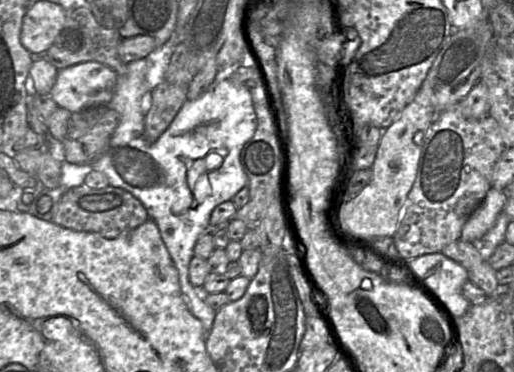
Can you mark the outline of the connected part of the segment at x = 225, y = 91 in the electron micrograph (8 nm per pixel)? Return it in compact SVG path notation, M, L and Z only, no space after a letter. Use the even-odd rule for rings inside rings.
M174 31L164 45L147 57L127 64L127 73L118 77L116 92L107 104L120 114L120 122L110 139L107 151L91 167L93 171L106 175L110 186L122 188L140 200L147 210L149 220L157 224L162 240L178 270L183 300L191 314L201 321L207 338L217 311L198 296L195 287L190 283L189 264L195 256L194 247L197 240L210 230L210 215L214 208L225 201L232 201L243 187L248 186L248 177L242 168L240 153L256 131L257 118L250 90L229 79L220 79L198 99L187 100L155 143L147 141L145 113L148 99L151 91L165 81L171 56L181 40L181 35L178 36Z

